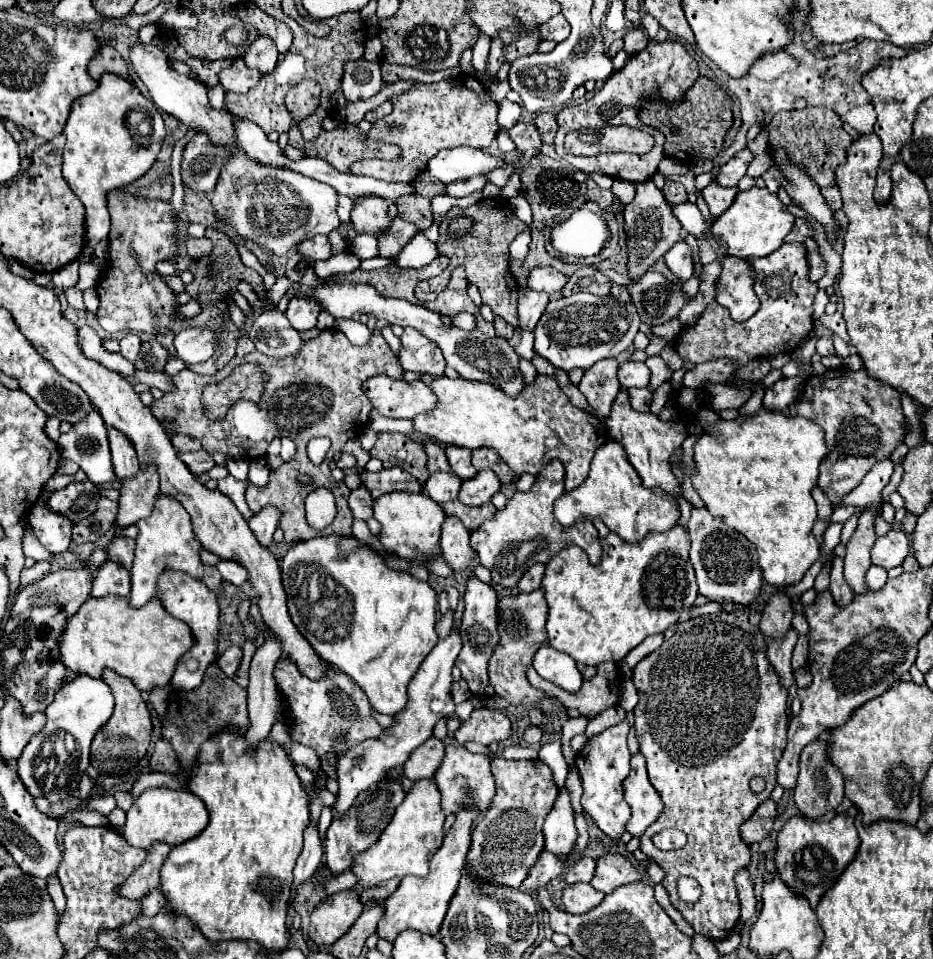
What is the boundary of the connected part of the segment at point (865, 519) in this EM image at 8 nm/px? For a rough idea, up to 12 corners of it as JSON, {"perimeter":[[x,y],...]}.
{"perimeter":[[868,505],[846,545],[844,579],[868,593],[866,571],[876,541],[874,511]]}

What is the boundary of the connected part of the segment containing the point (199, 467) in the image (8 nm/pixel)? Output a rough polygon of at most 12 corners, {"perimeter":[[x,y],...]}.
{"perimeter":[[204,449],[178,457],[194,475],[208,473],[216,465]]}

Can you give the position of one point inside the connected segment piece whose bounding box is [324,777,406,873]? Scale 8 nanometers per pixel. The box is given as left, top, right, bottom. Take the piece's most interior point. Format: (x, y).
(372, 811)

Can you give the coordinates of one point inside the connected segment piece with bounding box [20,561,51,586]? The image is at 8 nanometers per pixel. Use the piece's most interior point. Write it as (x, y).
(29, 575)

